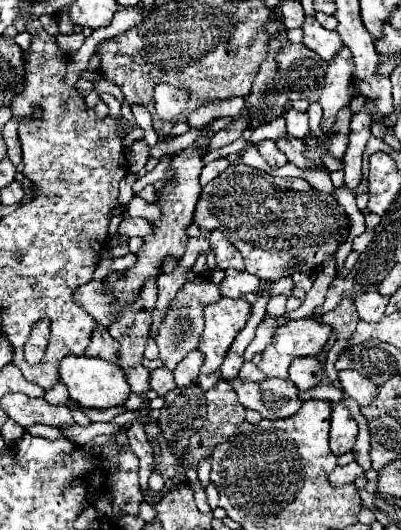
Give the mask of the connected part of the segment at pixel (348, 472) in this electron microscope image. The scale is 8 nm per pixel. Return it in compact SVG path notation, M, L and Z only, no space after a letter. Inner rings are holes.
M352 461L352 463L348 463L348 465L342 465L342 467L338 465L338 467L334 467L334 471L330 473L328 481L330 481L330 485L340 487L340 485L346 485L346 483L354 483L354 479L356 479L358 475L364 475L364 469L362 469L356 461Z

